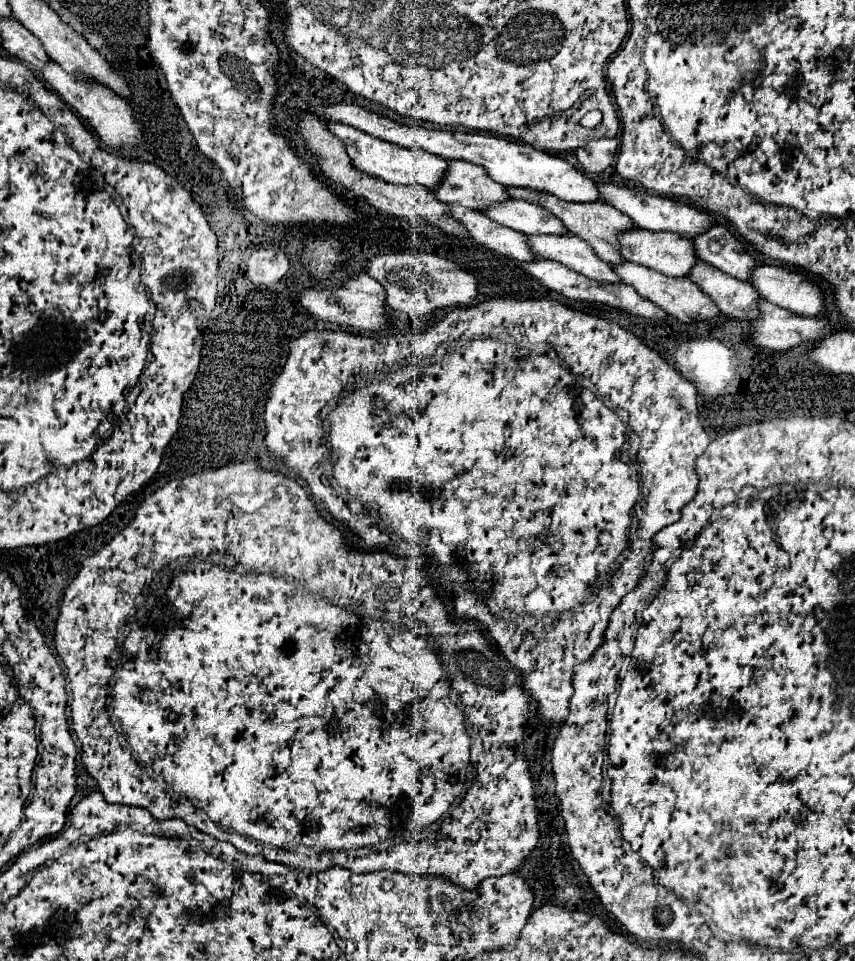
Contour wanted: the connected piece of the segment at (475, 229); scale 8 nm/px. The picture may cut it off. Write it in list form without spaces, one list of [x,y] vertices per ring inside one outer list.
[[[451,206],[453,218],[459,220],[471,234],[473,240],[477,240],[479,244],[483,244],[489,250],[495,250],[503,256],[509,256],[513,260],[519,262],[535,262],[539,260],[531,248],[527,246],[527,236],[521,232],[513,232],[497,222],[493,222],[491,218],[487,218],[481,212],[473,212],[469,208],[461,208],[461,206]]]

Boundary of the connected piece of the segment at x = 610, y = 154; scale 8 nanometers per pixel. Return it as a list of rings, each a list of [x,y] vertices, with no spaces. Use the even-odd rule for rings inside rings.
[[[599,138],[599,140],[591,140],[589,144],[585,144],[583,148],[577,148],[577,160],[581,162],[581,166],[591,172],[591,174],[599,174],[603,170],[607,170],[617,154],[617,140],[609,140],[609,138]]]

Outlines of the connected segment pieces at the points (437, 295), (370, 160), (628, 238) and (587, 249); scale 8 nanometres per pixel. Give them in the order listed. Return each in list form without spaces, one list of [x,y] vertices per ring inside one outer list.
[[[427,252],[381,254],[369,260],[367,274],[387,290],[387,304],[409,318],[425,318],[439,310],[467,308],[477,298],[477,278],[459,264]]]
[[[329,122],[327,128],[331,128],[331,132],[345,142],[349,158],[353,160],[353,164],[357,168],[361,168],[361,172],[381,176],[383,180],[389,180],[391,184],[421,184],[427,188],[437,188],[447,172],[447,160],[441,156],[435,156],[423,148],[403,148],[403,146],[385,142],[385,140],[379,140],[379,138],[375,138],[367,132],[361,132],[353,126],[347,126],[347,124]]]
[[[633,228],[633,230],[623,232],[619,236],[619,244],[621,244],[621,254],[625,256],[625,260],[653,268],[653,270],[667,274],[667,276],[689,276],[691,268],[699,260],[695,254],[693,240],[677,236],[673,232],[649,232],[649,230]]]
[[[529,236],[529,246],[537,256],[561,262],[563,266],[593,280],[611,284],[621,282],[615,270],[579,236]]]

